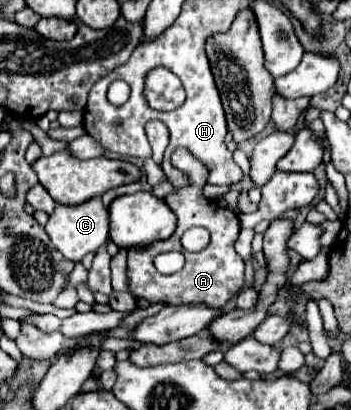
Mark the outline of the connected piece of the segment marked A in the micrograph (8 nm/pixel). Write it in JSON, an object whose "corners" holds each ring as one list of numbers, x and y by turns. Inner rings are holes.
{"corners":[[177,147,171,155,171,163,189,173,189,177,193,179,191,187,185,189,177,189,177,193,169,195,165,201,171,207,171,211,177,215,177,229,175,233,161,243,153,243,153,247,147,247,145,251,129,251,129,259,127,259,127,273,129,273,129,283,131,283,131,293,135,297,143,297,149,303,165,303,165,305,207,305,207,307,215,307,215,309,223,309,225,305,231,303,231,299,243,289,245,285,245,263,243,259,235,253,233,243,239,235,239,219,231,209,221,207,217,201,205,199,201,195,203,185,207,183,209,177,209,169,205,167,203,161,199,161,191,151],[185,223,197,223,205,229,209,229,211,233,211,243,199,251,199,253,191,253,185,251,181,245,181,235,193,227,193,225,185,225],[165,251,179,251,185,255,185,267,175,273,175,275,161,275,155,267,153,267,153,259,159,253]]}

